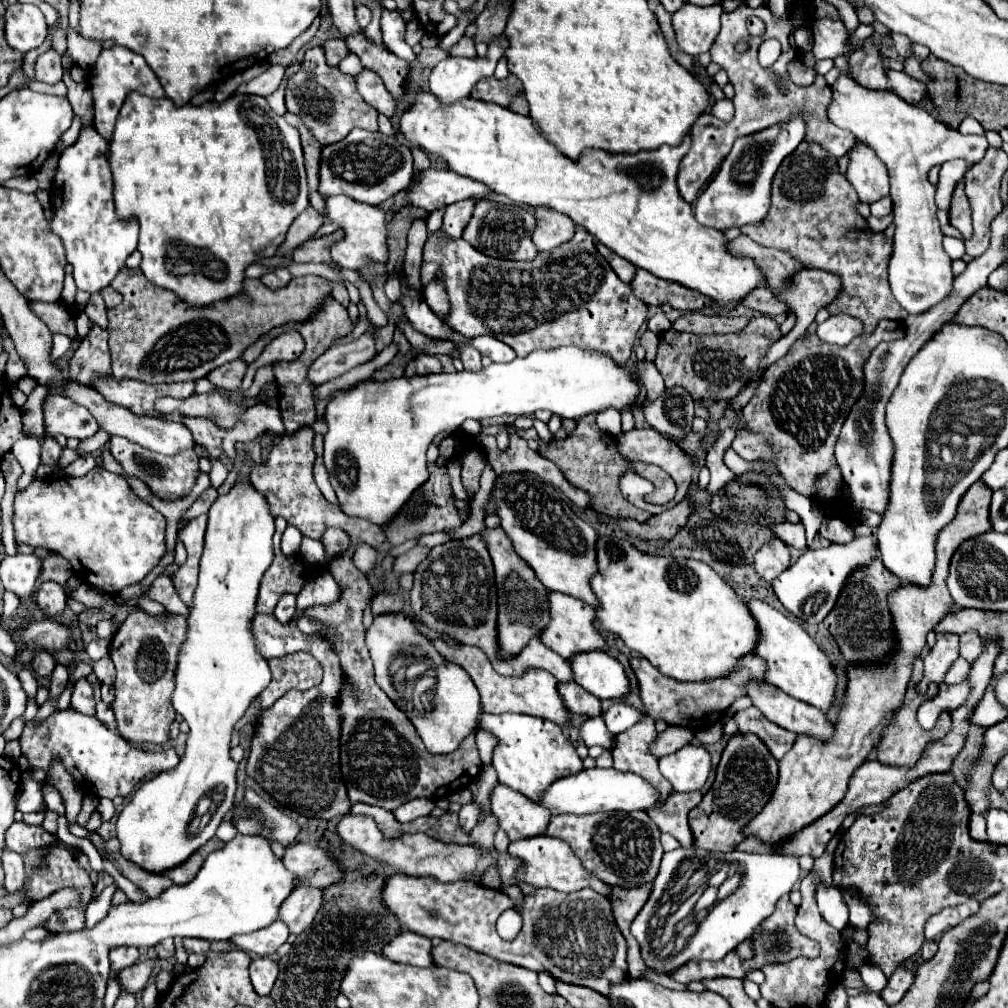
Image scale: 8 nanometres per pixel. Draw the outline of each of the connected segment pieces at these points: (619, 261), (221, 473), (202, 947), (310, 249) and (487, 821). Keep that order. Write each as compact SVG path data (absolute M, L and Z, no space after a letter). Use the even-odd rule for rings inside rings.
M595 244L597 246L597 250L607 258L607 262L611 264L611 268L615 270L615 274L623 280L623 282L627 282L627 284L631 284L631 280L633 280L633 276L635 276L635 272L637 272L637 268L631 264L631 262L627 262L627 260L623 260L621 256L615 256L615 252L611 252L607 246L603 246L603 244Z
M211 460L211 464L213 464L213 470L211 470L211 474L209 474L211 486L213 486L213 488L219 488L219 486L225 482L225 478L227 478L227 468L225 468L219 460Z
M185 938L183 940L183 948L187 950L187 954L207 954L209 952L209 942L197 940L197 938Z
M343 230L335 232L335 234L329 234L329 236L323 236L323 238L317 238L317 240L309 240L305 242L303 248L299 248L293 256L295 262L325 262L325 264L333 264L331 256L329 256L329 250L331 250L331 244L343 240Z
M487 814L481 822L477 822L477 826L471 830L471 836L477 840L477 848L493 848L493 836L499 828L499 822Z

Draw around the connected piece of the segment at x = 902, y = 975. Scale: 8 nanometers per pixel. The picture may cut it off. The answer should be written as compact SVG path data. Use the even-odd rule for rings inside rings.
M899 966L899 968L893 972L893 976L889 978L885 990L883 990L879 996L881 996L883 1002L889 1004L889 1006L897 1004L897 1002L905 996L907 988L913 984L913 978L915 978L915 974L913 974L909 968Z

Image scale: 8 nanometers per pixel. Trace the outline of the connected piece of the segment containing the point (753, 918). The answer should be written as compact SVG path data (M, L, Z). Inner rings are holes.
M679 848L679 850L673 850L673 852L667 852L663 856L663 864L661 864L661 870L653 882L653 888L651 888L651 896L647 900L647 904L641 908L639 916L633 920L631 924L631 934L635 936L635 940L639 942L641 946L641 958L645 962L645 966L649 970L655 970L659 974L665 974L669 976L671 972L677 969L691 960L723 960L723 956L727 956L731 950L737 948L737 944L741 944L759 924L761 920L765 920L767 916L771 916L771 912L775 910L775 904L777 900L791 892L795 882L799 880L799 858L795 856L781 856L778 853L749 853L749 852L699 852L697 848ZM691 856L697 856L697 858L703 858L703 856L711 856L711 858L719 858L721 862L739 862L743 865L743 877L737 890L727 896L723 902L719 902L717 906L709 911L706 918L699 924L697 932L689 938L687 946L674 955L669 956L667 960L659 960L659 956L651 950L651 940L649 940L649 920L653 916L653 910L655 910L655 904L657 900L663 896L665 892L665 886L671 882L671 878L675 876L675 870L679 870L679 864L685 860L685 858L691 858Z

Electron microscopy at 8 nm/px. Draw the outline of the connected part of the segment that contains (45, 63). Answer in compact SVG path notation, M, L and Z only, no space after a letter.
M43 52L39 54L37 62L35 62L35 78L41 82L49 82L55 84L61 80L63 74L63 66L61 66L61 54L57 52Z

